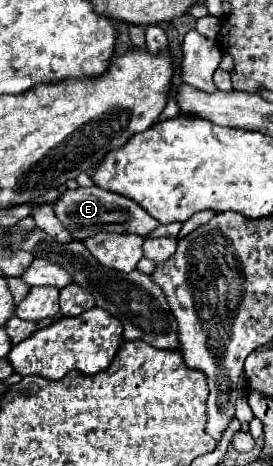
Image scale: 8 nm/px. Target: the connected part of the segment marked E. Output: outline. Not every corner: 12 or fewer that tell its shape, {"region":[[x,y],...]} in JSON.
{"region":[[100,187],[68,189],[54,213],[78,241],[100,231],[148,237],[160,225]]}

